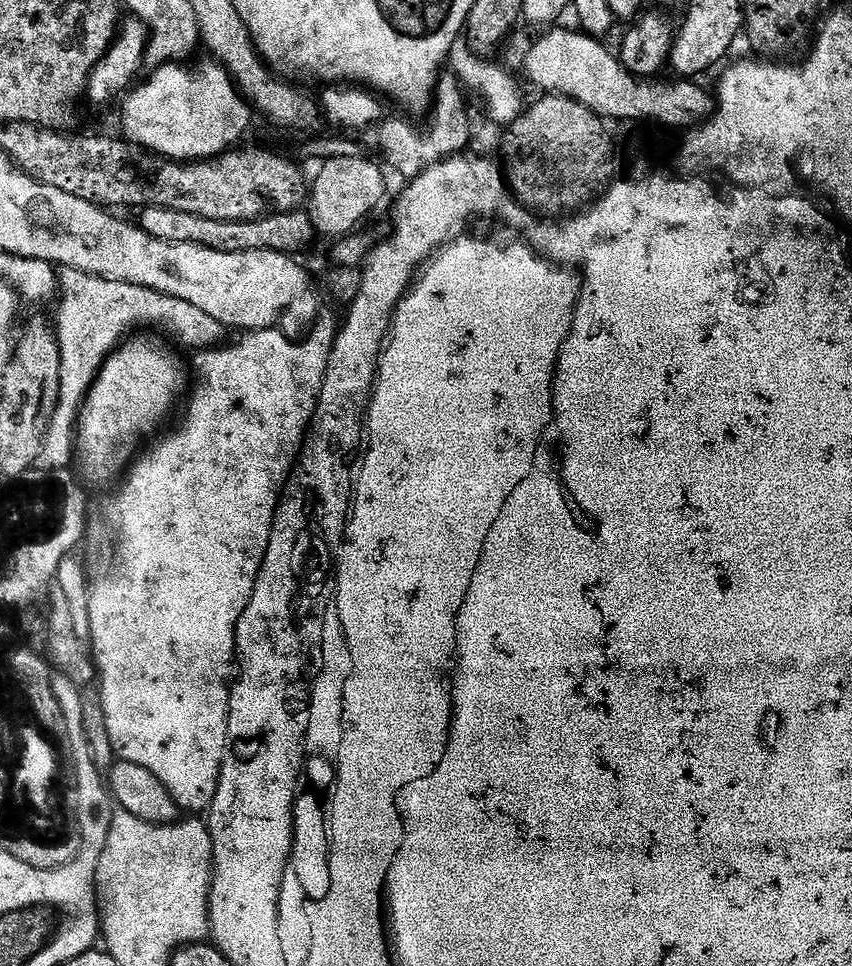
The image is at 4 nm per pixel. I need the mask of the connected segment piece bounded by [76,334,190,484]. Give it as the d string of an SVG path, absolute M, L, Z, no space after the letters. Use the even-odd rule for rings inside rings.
M147 335L125 339L102 366L84 399L76 450L78 464L84 467L92 484L104 484L111 476L119 477L137 455L135 444L151 432L159 433L160 423L171 414L180 395L182 400L189 391L189 369L184 369L183 362L170 349L144 336Z

